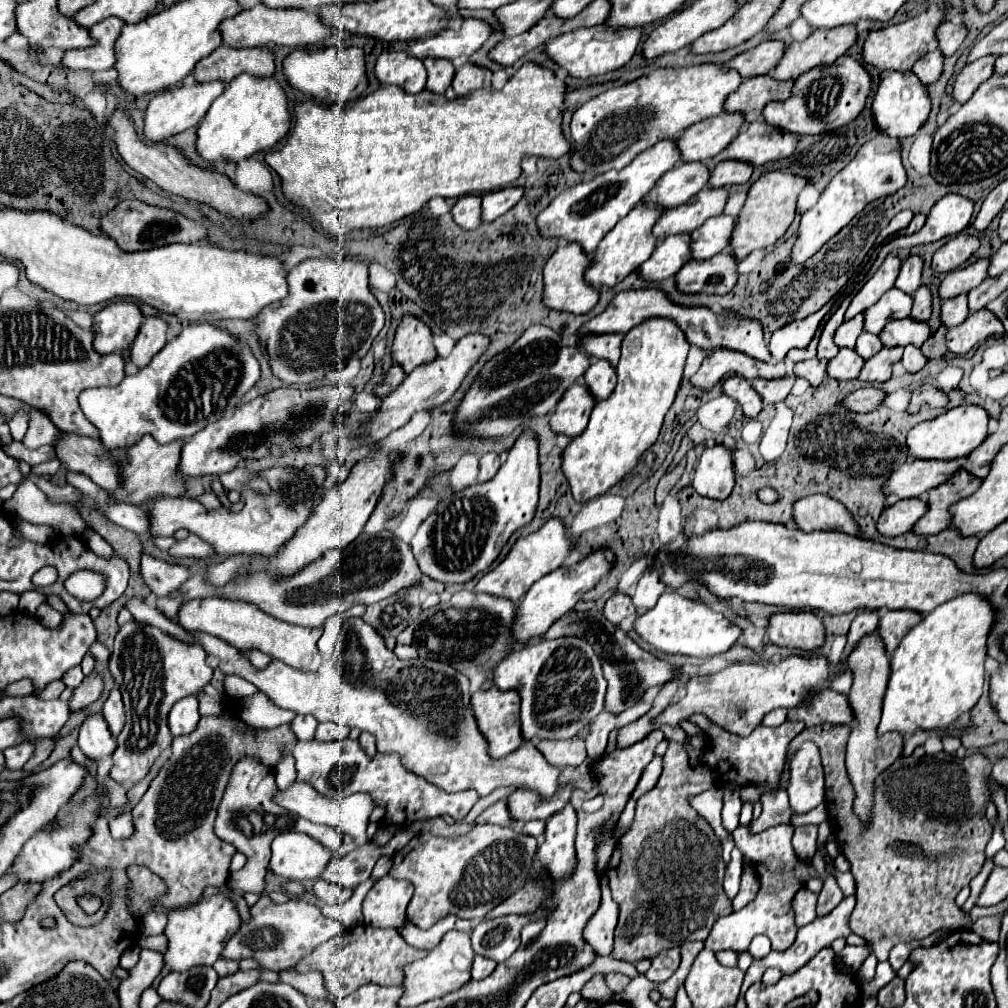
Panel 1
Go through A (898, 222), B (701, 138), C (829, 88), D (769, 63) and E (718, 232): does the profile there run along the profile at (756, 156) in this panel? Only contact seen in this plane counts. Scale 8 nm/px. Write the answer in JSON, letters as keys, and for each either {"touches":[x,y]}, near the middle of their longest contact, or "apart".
{"A":"apart","B":{"touches":[729,144]},"C":{"touches":[778,127]},"D":"apart","E":"apart"}

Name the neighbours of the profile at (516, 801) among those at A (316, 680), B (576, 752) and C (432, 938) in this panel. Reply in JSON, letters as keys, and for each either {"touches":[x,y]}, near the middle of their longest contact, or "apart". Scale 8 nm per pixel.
{"A":{"touches":[536,792]},"B":"apart","C":"apart"}

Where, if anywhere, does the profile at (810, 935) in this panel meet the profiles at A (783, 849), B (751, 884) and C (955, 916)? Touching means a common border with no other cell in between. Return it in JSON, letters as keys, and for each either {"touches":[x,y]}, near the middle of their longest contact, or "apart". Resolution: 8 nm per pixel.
{"A":{"touches":[790,945]},"B":"apart","C":{"touches":[851,912]}}

